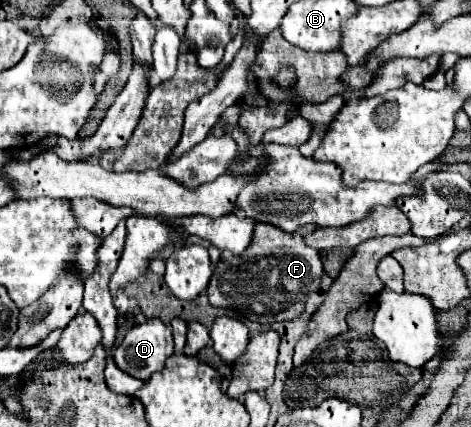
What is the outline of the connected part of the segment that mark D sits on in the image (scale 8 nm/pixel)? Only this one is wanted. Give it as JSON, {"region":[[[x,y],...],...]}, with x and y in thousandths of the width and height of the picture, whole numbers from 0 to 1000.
{"region":[[[314,747],[268,780],[259,808],[242,817],[242,845],[263,874],[314,892],[323,874],[348,864],[348,845],[365,827],[365,775],[340,747]]]}

